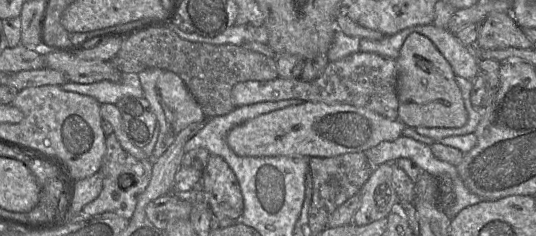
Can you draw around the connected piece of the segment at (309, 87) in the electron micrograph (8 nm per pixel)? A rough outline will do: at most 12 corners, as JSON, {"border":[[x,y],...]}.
{"border":[[358,51],[317,79],[237,83],[236,107],[298,99],[398,119],[396,60]]}

